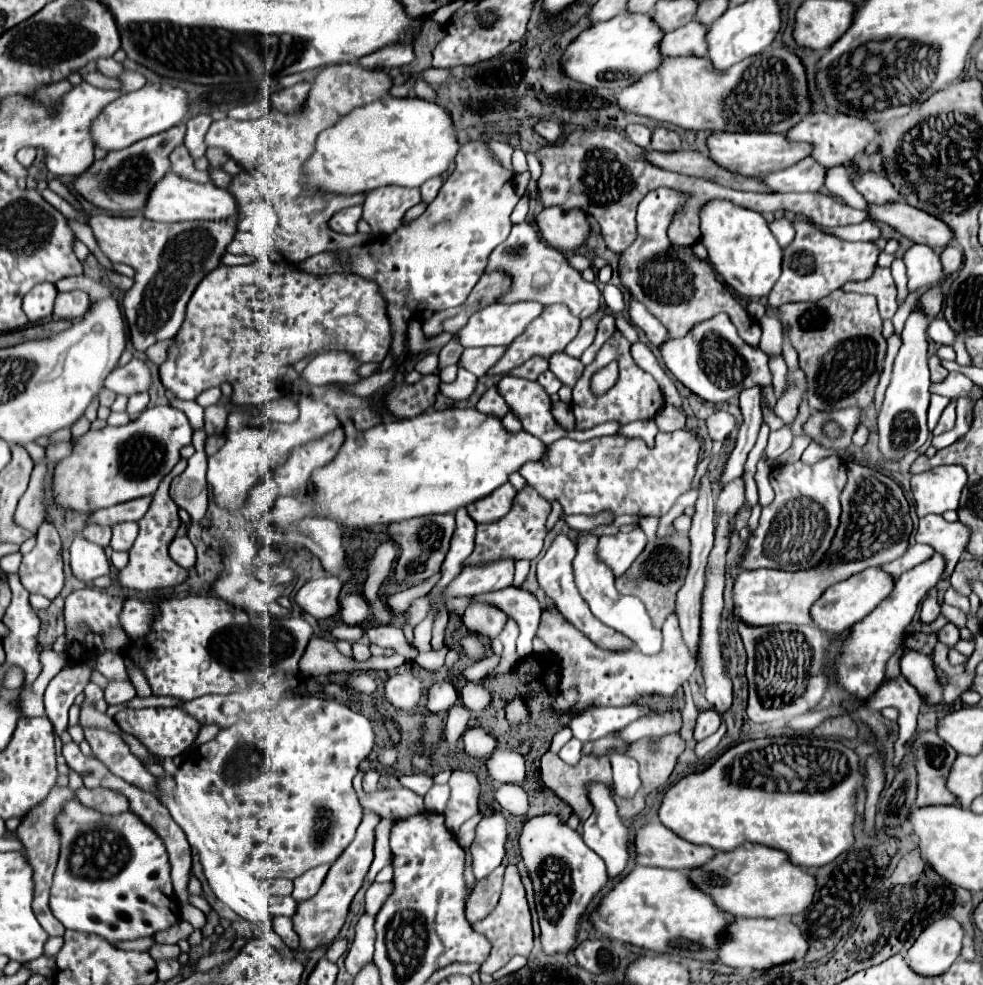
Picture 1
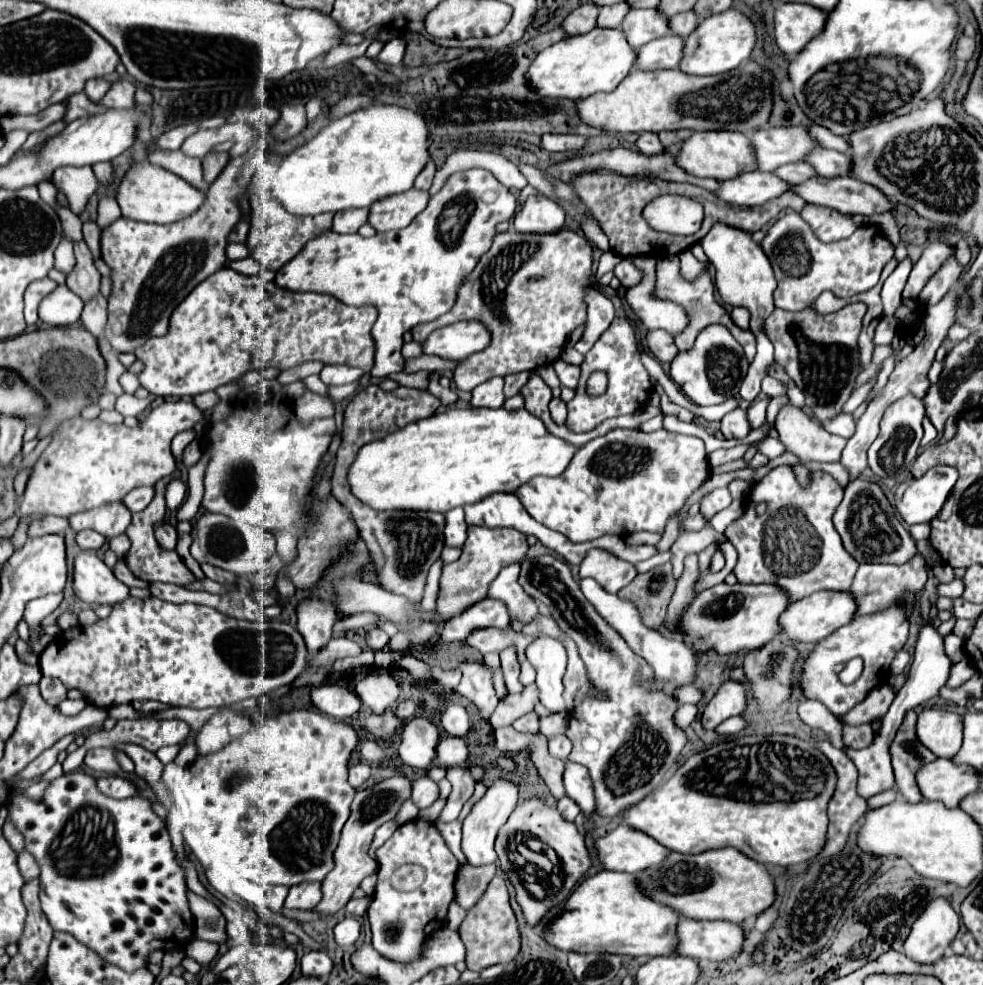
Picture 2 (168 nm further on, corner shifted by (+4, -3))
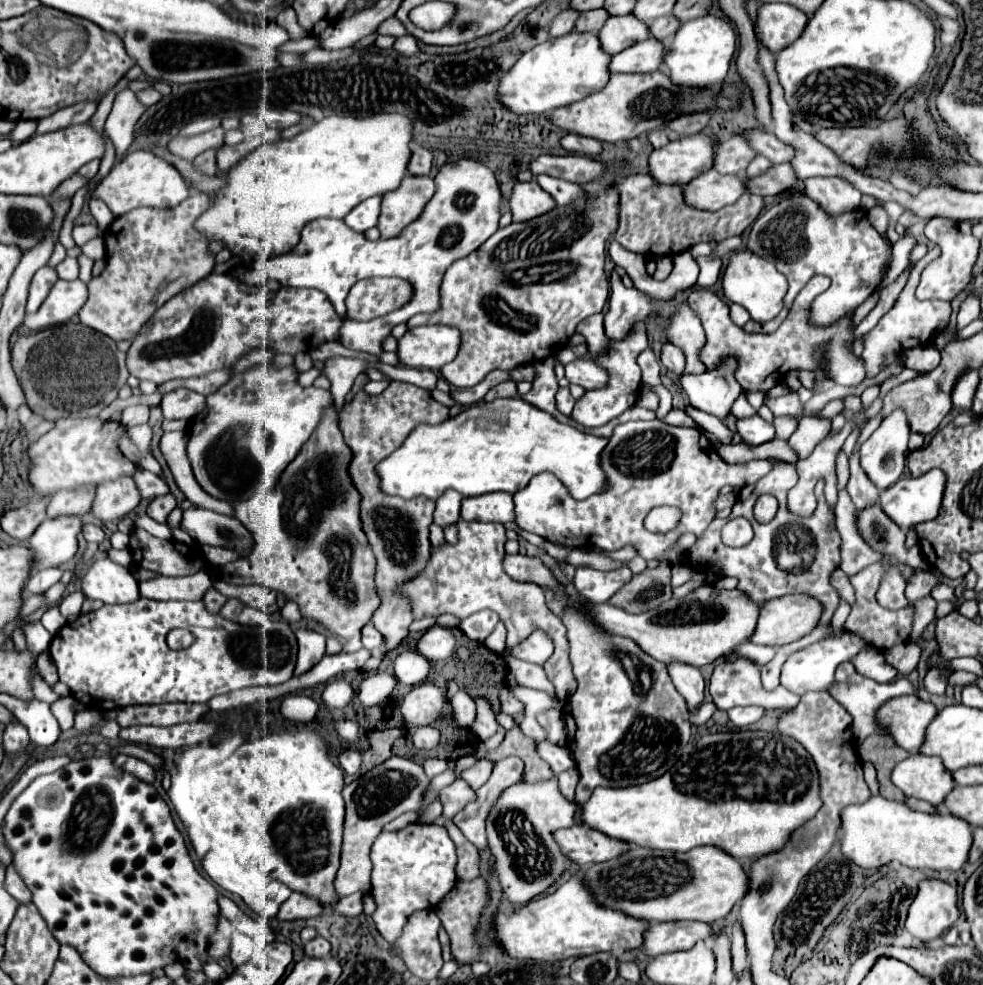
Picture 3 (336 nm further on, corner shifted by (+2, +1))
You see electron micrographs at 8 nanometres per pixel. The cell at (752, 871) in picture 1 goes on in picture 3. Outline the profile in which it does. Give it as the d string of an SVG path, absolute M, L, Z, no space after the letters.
M713 845L695 847L687 853L635 847L617 859L585 869L585 881L601 905L651 923L683 919L713 923L725 919L735 903L749 893L747 877L749 873L735 857Z

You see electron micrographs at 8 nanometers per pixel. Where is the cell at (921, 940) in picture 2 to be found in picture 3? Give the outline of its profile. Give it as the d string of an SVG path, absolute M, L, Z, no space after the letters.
M927 879L919 883L919 893L909 907L907 931L919 941L929 943L945 935L959 919L957 891L949 883Z

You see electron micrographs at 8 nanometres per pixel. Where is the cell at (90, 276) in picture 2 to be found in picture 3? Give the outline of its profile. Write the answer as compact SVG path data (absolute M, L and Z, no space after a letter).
M75 225L73 229L73 239L79 247L83 247L87 241L91 241L99 233L97 225Z

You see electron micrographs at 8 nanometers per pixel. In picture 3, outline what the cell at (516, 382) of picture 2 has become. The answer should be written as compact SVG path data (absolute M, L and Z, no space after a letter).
M503 381L499 385L495 385L493 389L489 389L489 393L485 395L485 401L493 401L497 397L513 397L517 395L517 383L515 381Z

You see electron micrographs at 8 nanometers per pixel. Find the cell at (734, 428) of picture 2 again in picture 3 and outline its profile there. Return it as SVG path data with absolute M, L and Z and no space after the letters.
M753 415L753 417L745 417L745 419L737 419L737 433L741 435L743 441L747 441L751 445L759 445L759 443L773 439L775 427L769 425L759 415Z

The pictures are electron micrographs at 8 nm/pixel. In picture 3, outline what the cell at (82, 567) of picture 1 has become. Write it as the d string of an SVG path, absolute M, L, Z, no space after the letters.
M97 557L81 579L81 591L87 599L103 603L131 603L139 599L139 583L129 569L113 563L109 557Z

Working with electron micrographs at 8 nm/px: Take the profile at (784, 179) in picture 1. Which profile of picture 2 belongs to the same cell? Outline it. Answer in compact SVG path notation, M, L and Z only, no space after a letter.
M747 171L747 173L741 173L739 177L719 181L719 189L715 191L715 195L721 201L731 205L755 207L755 205L763 205L769 199L779 197L787 189L789 189L789 183L781 181L773 173Z

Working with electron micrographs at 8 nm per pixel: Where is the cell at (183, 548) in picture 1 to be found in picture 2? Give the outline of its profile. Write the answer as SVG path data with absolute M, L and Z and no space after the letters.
M169 523L155 525L155 537L163 549L175 549L175 545L177 545L177 531Z

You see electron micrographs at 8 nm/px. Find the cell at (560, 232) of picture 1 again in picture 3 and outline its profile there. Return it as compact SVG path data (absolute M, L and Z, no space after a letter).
M537 181L529 183L517 183L511 193L511 213L513 221L529 221L533 217L539 217L541 213L549 213L549 209L555 209L557 203L549 193L545 193Z

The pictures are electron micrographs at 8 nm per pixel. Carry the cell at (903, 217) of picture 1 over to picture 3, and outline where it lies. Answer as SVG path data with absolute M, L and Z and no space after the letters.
M789 163L773 165L773 169L769 169L765 175L753 177L749 185L749 193L771 197L789 191L791 187L795 187L795 183L797 183L797 175Z

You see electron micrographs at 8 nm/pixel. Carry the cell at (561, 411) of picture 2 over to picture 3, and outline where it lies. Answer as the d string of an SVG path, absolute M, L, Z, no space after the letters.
M561 387L559 393L557 393L557 409L559 409L563 415L571 415L573 405L575 405L575 399L571 397L569 389L567 389L567 387Z

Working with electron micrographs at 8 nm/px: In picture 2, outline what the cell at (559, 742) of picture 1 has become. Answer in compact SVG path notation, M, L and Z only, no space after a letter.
M551 713L551 715L539 715L539 731L545 737L565 733L567 731L567 713Z

